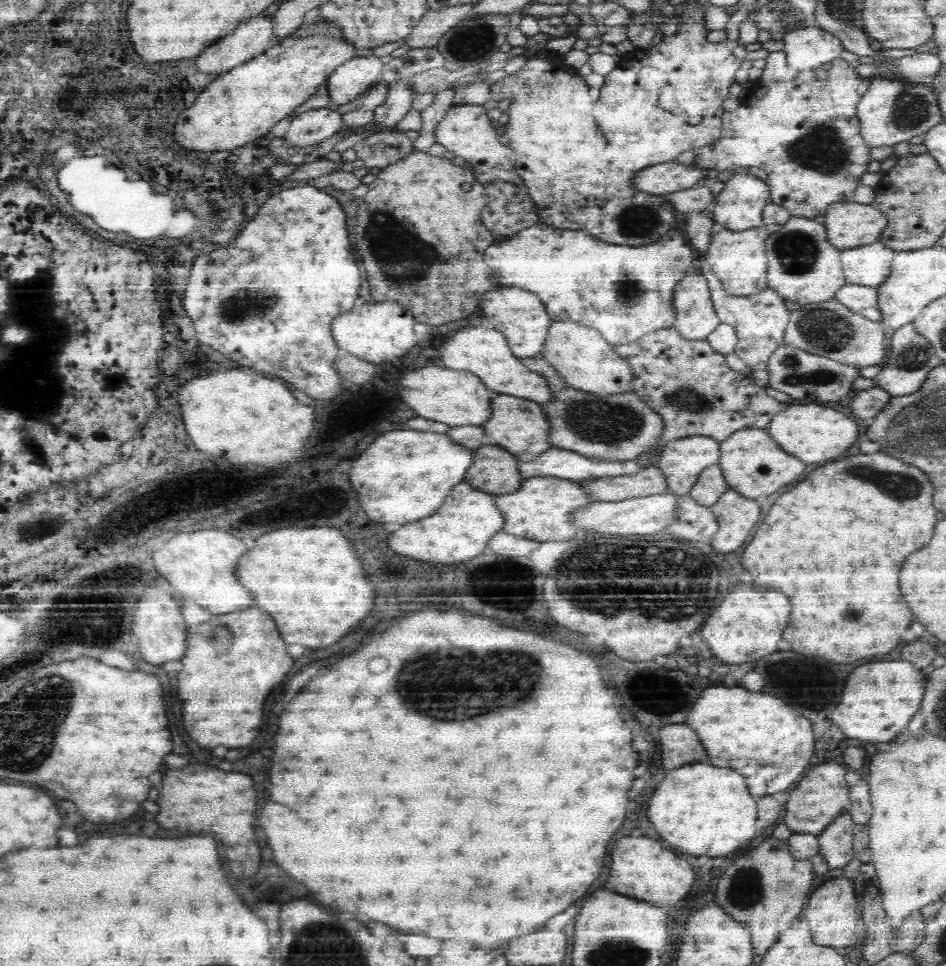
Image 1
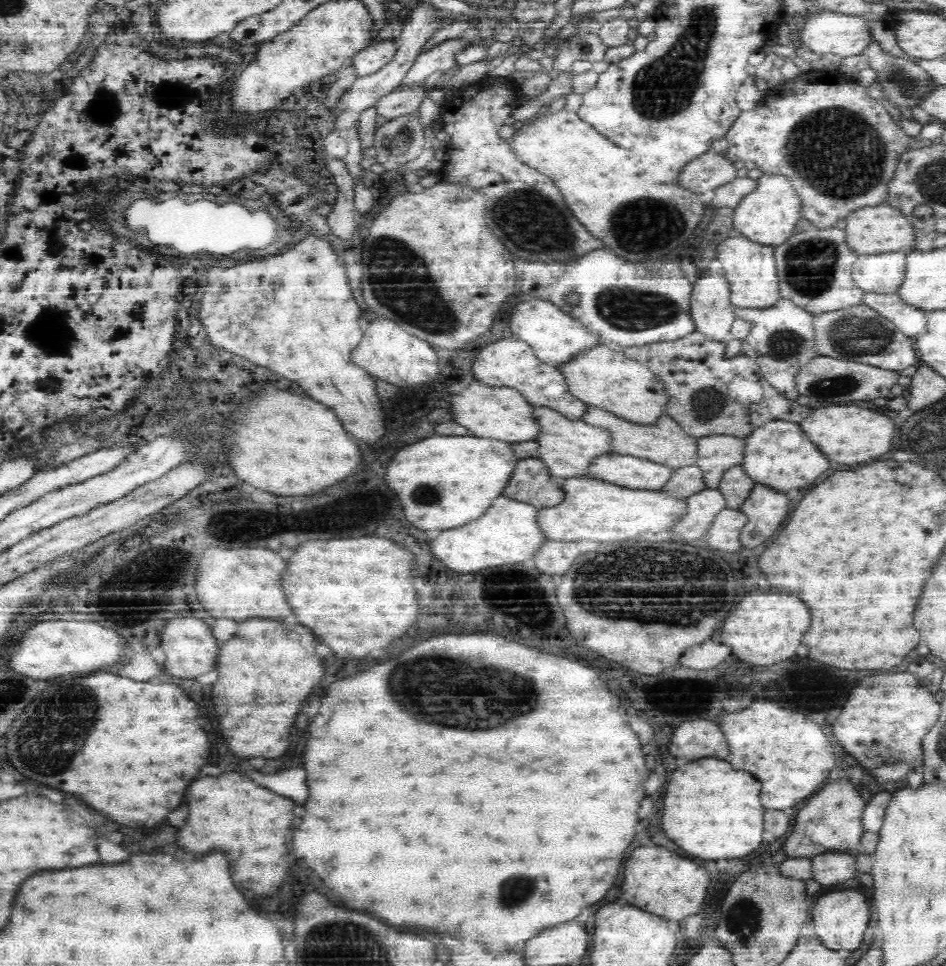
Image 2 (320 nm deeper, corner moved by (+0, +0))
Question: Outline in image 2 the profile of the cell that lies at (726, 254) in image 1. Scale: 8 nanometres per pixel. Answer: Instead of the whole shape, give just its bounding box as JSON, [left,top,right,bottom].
[718,235,781,309]

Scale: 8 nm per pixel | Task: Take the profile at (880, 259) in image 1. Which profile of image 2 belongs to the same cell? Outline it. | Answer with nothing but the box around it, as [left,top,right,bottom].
[851,250,906,293]

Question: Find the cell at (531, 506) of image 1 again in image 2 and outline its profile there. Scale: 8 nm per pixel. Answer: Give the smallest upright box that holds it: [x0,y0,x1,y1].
[536,476,684,540]

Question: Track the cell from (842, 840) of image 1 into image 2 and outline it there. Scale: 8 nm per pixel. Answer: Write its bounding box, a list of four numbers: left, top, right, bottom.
[811,850,856,887]

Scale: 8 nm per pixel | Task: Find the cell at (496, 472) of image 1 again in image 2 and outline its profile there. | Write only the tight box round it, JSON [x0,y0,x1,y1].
[501,456,562,508]

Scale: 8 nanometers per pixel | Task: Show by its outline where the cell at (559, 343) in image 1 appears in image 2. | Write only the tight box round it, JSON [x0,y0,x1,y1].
[557,344,665,424]

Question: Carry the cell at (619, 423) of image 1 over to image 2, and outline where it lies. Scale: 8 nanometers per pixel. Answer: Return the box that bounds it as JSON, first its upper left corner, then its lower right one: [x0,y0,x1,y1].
[580,403,696,469]

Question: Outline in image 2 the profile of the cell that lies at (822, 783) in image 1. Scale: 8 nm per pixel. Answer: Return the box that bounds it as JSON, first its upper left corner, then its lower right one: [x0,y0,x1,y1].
[782,778,865,857]

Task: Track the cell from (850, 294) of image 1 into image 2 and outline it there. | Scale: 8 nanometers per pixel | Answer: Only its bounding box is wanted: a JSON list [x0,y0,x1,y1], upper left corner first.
[862,292,925,338]

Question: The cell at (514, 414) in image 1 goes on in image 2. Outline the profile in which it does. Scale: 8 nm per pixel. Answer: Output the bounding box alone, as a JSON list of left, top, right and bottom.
[530,406,610,479]

